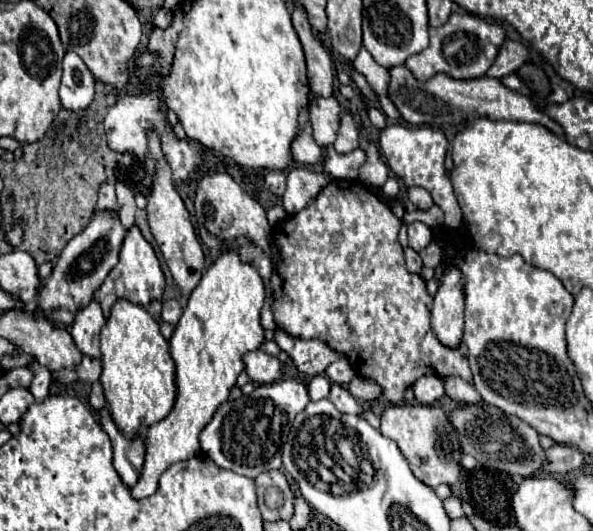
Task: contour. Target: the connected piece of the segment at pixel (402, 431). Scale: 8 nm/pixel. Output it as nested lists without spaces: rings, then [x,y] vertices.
[[[389,405],[381,415],[379,431],[397,443],[415,477],[429,487],[437,487],[441,483],[453,487],[461,481],[463,451],[459,435],[457,431],[453,431],[453,423],[449,423],[447,409],[439,405]]]

